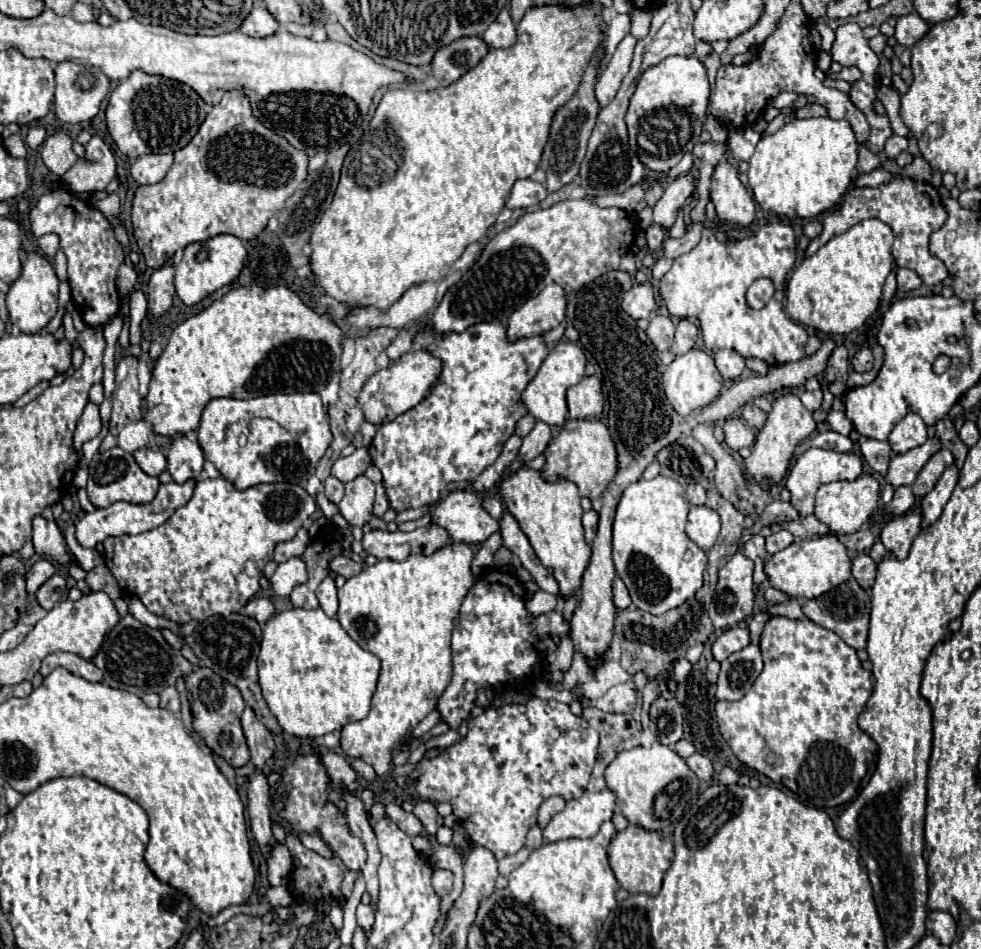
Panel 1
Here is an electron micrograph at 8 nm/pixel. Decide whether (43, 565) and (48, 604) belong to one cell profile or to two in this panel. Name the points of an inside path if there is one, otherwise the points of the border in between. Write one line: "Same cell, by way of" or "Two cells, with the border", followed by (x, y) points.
Two cells, with the border (33, 599), (36, 595), (36, 592), (40, 589), (40, 586), (42, 586), (42, 584), (44, 584), (46, 580), (49, 580), (56, 573)

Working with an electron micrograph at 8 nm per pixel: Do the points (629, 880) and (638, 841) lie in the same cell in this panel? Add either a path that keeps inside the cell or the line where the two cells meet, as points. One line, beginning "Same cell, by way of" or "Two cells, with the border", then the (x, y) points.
Same cell, by way of (646, 860)

